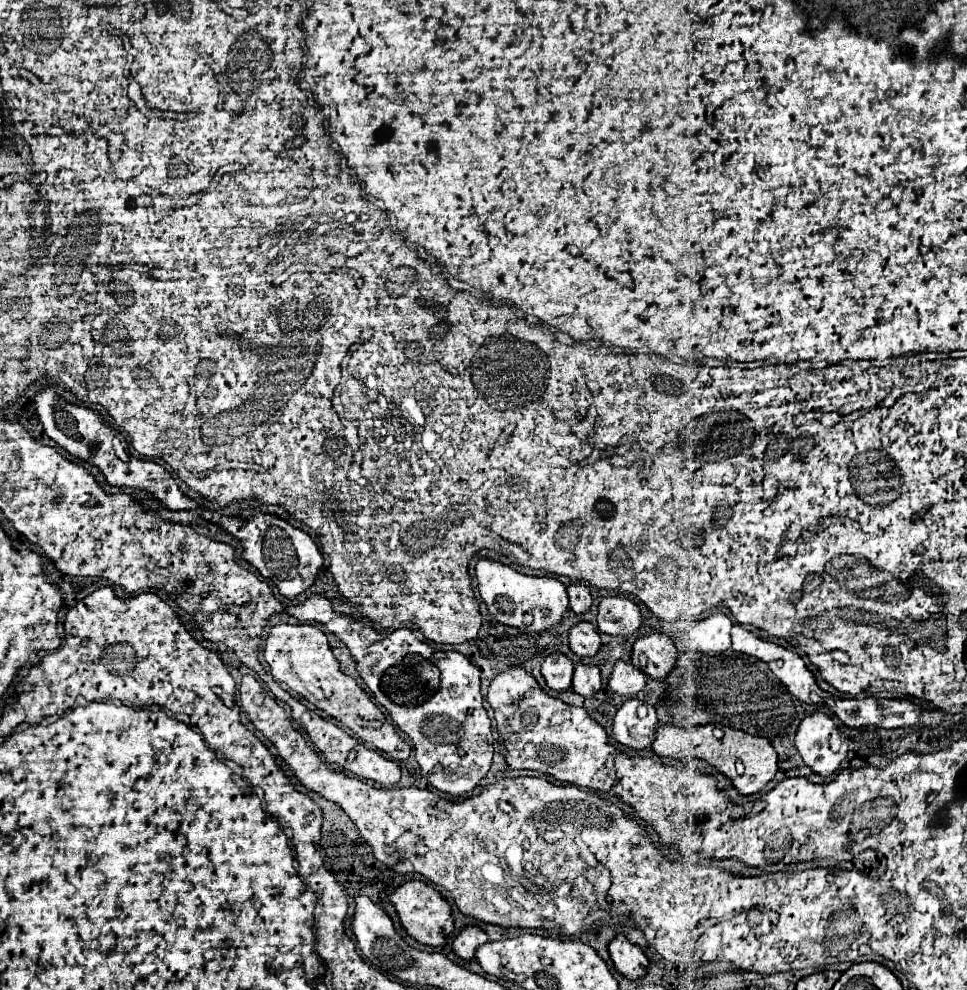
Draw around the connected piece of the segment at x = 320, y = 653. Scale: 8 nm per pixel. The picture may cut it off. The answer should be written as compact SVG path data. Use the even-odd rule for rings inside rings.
M281 623L271 629L265 645L265 659L269 663L269 671L275 681L287 685L299 697L313 703L317 709L325 711L329 717L335 717L345 727L349 727L361 741L377 747L387 753L395 761L405 761L411 753L411 747L405 739L401 739L395 727L389 721L383 721L381 727L375 727L375 717L361 717L361 705L373 703L369 695L359 687L359 683L341 673L339 661L333 657L331 647L327 643L325 633L315 625L289 625ZM363 719L363 721L361 721Z

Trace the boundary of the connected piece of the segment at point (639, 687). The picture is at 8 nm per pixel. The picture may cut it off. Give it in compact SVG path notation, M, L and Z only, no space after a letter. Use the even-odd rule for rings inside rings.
M617 661L609 679L609 689L621 697L635 697L639 691L643 691L645 683L647 675L643 675L641 669L633 667L631 663Z

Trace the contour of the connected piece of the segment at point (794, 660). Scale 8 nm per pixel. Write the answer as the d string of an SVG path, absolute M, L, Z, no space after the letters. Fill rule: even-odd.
M741 625L733 627L731 639L733 639L735 653L745 653L745 655L757 657L759 661L765 661L769 665L769 669L773 671L773 675L799 701L809 703L809 695L819 693L813 673L807 669L805 661L795 651L789 651L781 645L759 639L755 633L743 629Z

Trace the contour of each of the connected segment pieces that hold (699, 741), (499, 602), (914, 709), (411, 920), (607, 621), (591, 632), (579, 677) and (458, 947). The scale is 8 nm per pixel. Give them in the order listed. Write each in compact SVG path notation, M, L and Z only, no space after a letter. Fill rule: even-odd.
M663 725L663 727L657 729L655 743L653 743L653 753L659 755L659 757L679 759L679 761L693 761L693 759L707 761L719 773L723 773L727 779L731 779L733 787L741 795L753 795L753 793L763 791L763 787L769 781L773 781L773 777L777 773L777 753L775 753L773 745L767 739L749 735L745 731L735 731L734 728L727 726L721 726L721 729L724 731L723 741L717 741L717 738L713 735L713 725L695 727L691 731L681 729L681 727L673 727L673 725ZM737 759L745 765L743 775L739 775L737 769L735 769Z
M481 559L477 563L477 583L479 583L479 595L483 603L487 605L493 619L507 627L527 627L535 625L535 631L547 631L555 627L565 611L569 609L569 599L565 585L553 577L531 577L515 571L513 567L507 567L503 563Z
M835 697L833 713L843 725L861 727L883 727L899 729L915 725L921 717L921 709L909 699L856 699Z
M407 881L401 887L395 889L395 893L391 895L391 901L399 913L401 925L407 931L409 937L413 937L415 941L423 943L423 945L431 945L431 947L441 947L447 939L447 935L453 933L455 925L453 925L453 915L451 915L451 907L449 903L427 883L419 883L419 881Z
M613 595L603 597L599 603L599 617L597 617L597 629L607 635L619 635L619 637L631 637L641 627L641 613L639 607L625 595Z
M581 621L569 631L569 649L575 655L579 655L581 659L597 655L599 647L601 647L601 637L599 637L599 631L595 629L595 625Z
M577 665L571 689L583 697L595 697L595 693L601 689L599 669L593 665Z
M465 927L453 941L453 951L457 957L471 961L475 959L475 949L479 949L479 945L487 943L487 935L485 931L481 931L479 927Z

